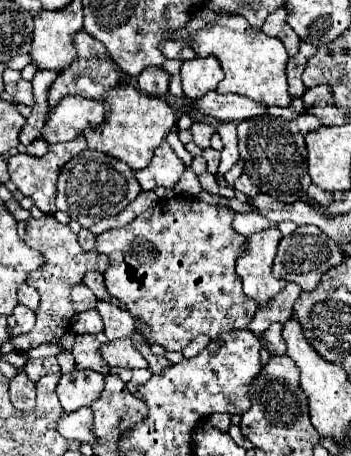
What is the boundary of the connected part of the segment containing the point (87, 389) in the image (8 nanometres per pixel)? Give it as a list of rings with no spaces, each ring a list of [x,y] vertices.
[[[72,370],[60,376],[58,398],[66,414],[76,412],[82,406],[90,406],[104,388],[104,376],[94,370]]]

